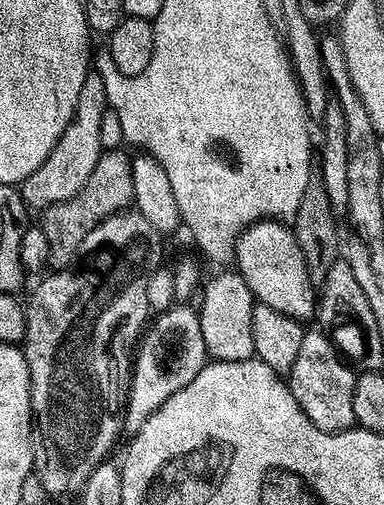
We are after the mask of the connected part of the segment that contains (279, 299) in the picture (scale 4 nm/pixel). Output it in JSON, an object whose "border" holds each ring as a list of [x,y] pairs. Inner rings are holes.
{"border":[[[264,220],[247,227],[235,246],[233,262],[245,284],[249,284],[249,288],[255,293],[258,305],[273,308],[275,312],[287,317],[306,320],[315,310],[317,286],[316,283],[315,286],[311,283],[313,270],[307,266],[294,229],[287,227],[286,230],[283,226],[286,225],[279,220]]]}

